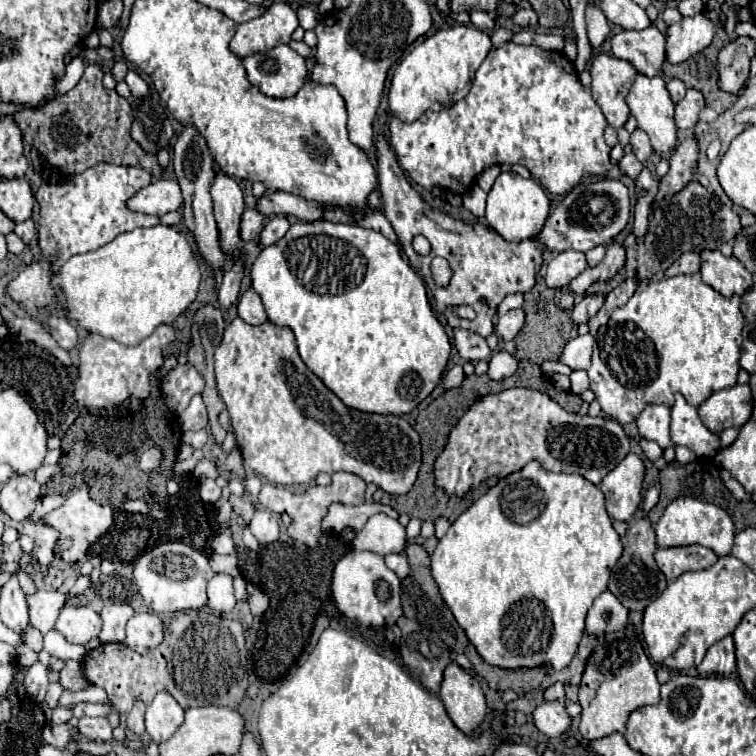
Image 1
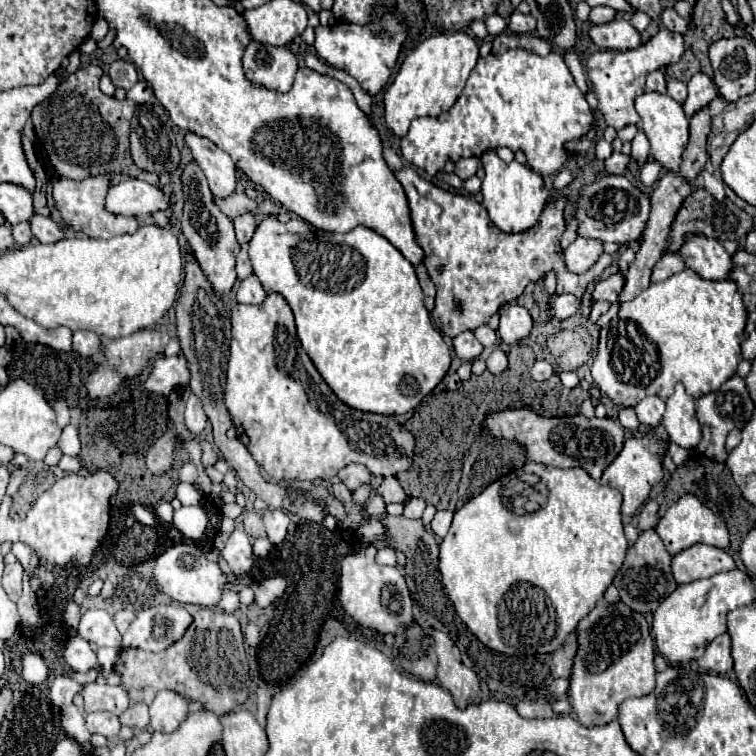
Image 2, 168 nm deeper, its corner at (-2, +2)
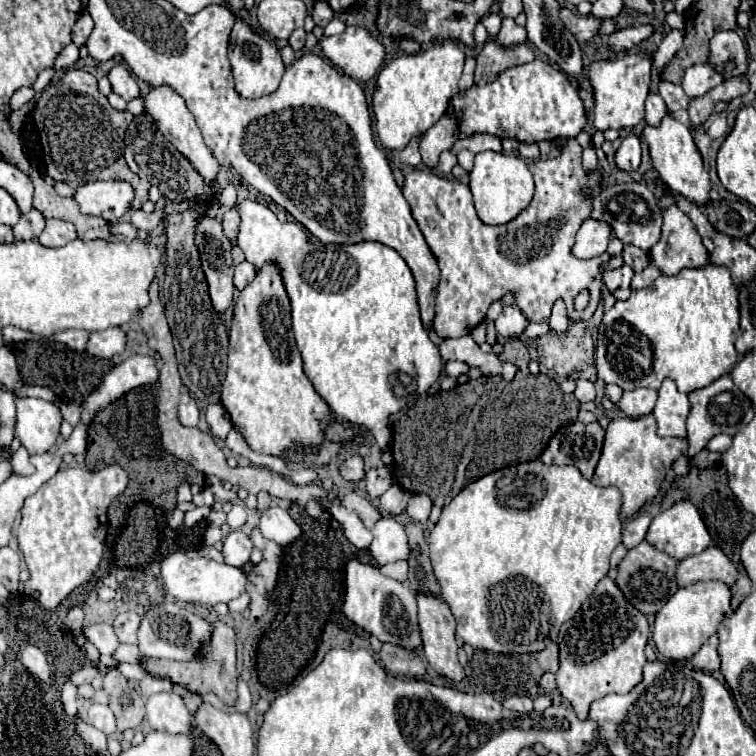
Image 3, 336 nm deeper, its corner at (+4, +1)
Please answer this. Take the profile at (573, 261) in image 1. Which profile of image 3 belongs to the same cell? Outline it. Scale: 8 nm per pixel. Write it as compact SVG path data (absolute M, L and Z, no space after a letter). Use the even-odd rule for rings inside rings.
M587 219L577 233L573 255L579 259L591 259L603 255L611 239L613 239L613 229L609 223L599 219Z

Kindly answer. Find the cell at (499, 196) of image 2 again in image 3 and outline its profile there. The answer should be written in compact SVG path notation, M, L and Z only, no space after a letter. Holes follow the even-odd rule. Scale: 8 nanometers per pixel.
M481 151L475 155L475 165L469 173L469 187L473 193L473 203L479 219L485 225L505 225L519 211L523 211L533 199L533 177L527 163L513 153Z

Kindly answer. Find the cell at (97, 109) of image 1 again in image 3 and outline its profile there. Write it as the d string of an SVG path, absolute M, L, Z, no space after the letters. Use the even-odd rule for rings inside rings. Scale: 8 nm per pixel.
M67 69L59 83L47 85L35 105L33 119L37 129L43 129L43 137L49 149L45 159L47 175L65 183L87 183L97 179L119 179L133 185L135 197L131 209L141 209L147 201L149 183L135 175L123 157L125 131L133 119L129 111L117 111L109 105L107 97L99 93L97 79L85 69Z

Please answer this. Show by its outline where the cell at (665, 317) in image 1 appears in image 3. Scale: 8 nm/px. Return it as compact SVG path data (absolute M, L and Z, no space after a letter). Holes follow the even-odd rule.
M707 263L697 269L683 269L675 277L659 275L651 287L633 291L627 301L617 301L605 311L595 349L597 375L605 383L617 383L625 391L635 387L659 389L661 381L669 377L681 393L691 393L707 387L735 367L739 357L735 351L735 339L739 331L737 287L727 267Z

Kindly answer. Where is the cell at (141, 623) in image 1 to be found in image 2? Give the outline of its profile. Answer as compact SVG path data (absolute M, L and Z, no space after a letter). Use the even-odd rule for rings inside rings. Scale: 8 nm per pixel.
M161 604L137 612L129 630L123 634L123 648L161 652L187 630L193 616L179 604Z

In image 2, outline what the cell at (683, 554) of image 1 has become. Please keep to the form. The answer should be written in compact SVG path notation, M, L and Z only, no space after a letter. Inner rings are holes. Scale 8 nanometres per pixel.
M693 544L681 550L679 554L675 554L671 560L671 572L677 584L709 578L717 572L725 572L733 568L735 562L729 556L729 552L707 544Z

